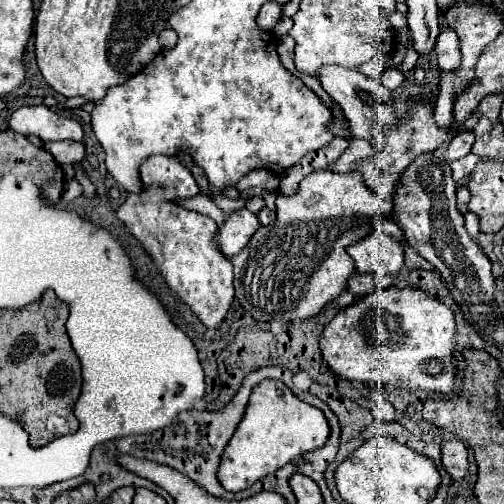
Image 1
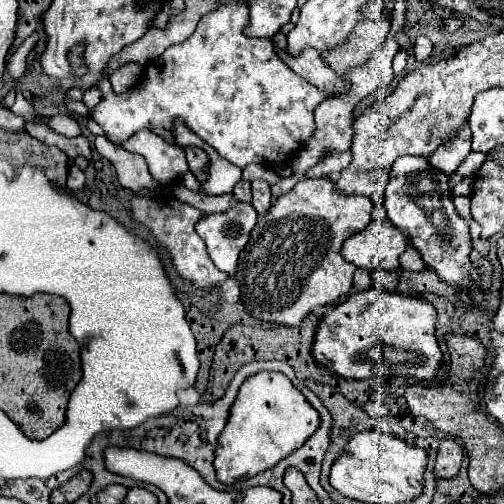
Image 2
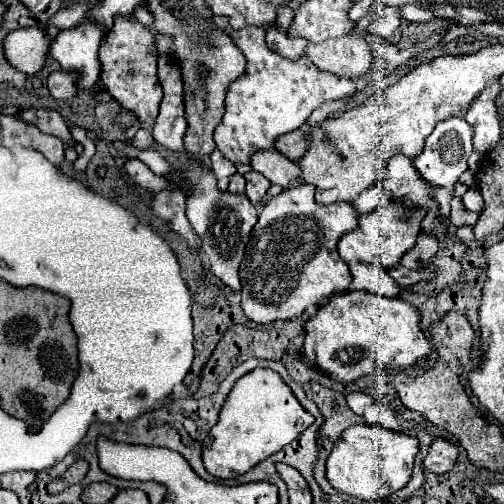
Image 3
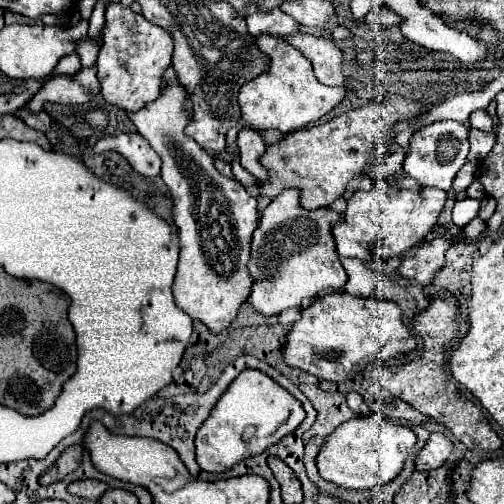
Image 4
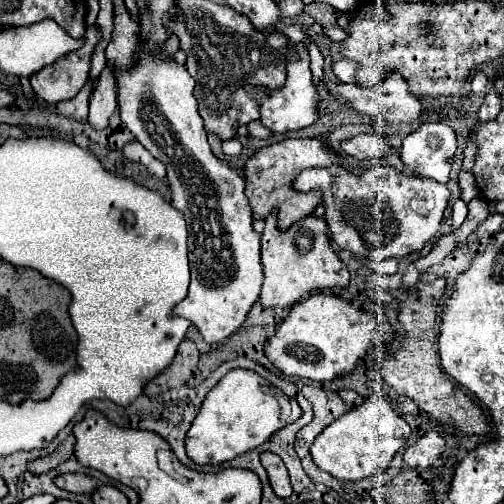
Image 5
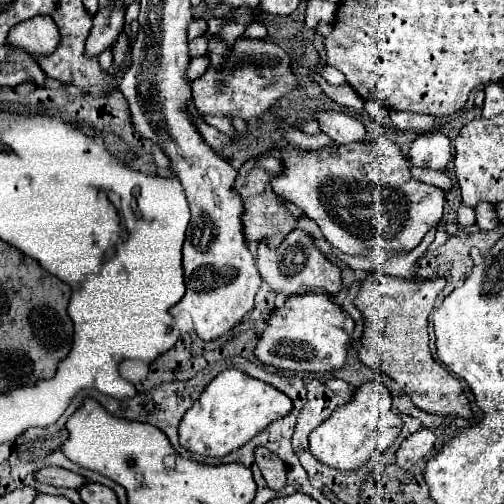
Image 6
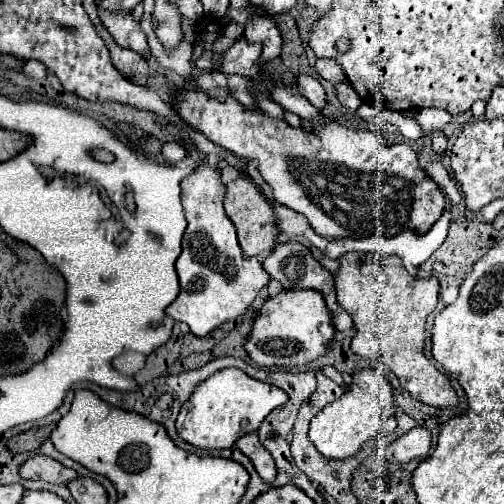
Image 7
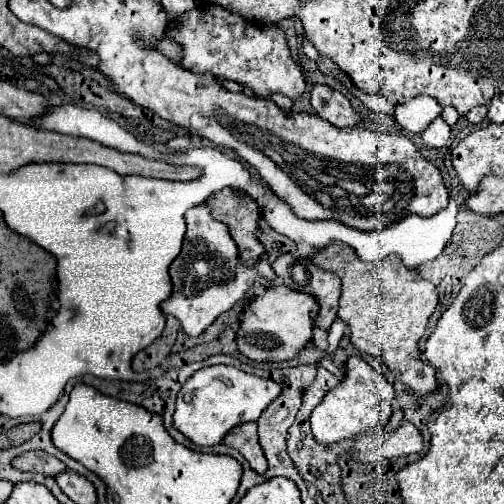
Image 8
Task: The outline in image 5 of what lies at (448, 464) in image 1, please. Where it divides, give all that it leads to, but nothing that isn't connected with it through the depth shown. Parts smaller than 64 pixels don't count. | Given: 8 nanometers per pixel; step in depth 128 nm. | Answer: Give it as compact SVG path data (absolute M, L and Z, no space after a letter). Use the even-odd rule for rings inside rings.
M424 432L404 452L404 464L414 470L428 470L432 462L442 454L444 438L438 432Z

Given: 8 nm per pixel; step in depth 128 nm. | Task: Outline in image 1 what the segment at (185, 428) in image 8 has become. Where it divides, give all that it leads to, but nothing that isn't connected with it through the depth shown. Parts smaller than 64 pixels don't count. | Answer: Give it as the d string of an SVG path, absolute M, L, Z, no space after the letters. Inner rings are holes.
M264 380L252 390L248 408L244 410L236 434L222 452L218 480L230 492L244 490L256 480L294 462L304 452L324 446L328 436L330 428L326 416L318 408L294 396L294 392L282 380Z

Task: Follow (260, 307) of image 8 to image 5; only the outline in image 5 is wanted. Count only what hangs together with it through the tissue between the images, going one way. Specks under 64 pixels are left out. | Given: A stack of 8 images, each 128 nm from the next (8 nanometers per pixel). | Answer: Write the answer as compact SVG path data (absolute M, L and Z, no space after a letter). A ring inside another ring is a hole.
M312 294L292 306L274 336L268 338L264 354L284 376L334 380L354 370L356 362L364 358L384 328L388 328L386 332L392 332L386 316L374 316L358 310L336 294Z

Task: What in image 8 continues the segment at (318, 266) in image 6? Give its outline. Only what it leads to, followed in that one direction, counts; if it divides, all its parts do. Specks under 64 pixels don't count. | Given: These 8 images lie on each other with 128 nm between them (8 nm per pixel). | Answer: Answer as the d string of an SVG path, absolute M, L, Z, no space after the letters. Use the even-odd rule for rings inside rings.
M292 254L278 256L272 262L272 268L288 288L312 294L316 298L320 312L314 320L314 328L330 330L330 324L336 320L338 312L340 298L338 276L314 266L308 258L296 258Z

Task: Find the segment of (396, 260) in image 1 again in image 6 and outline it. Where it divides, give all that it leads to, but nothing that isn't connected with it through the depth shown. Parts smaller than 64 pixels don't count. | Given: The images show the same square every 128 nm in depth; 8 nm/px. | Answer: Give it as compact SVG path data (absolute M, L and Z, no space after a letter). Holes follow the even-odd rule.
M386 138L380 140L364 140L356 144L334 144L326 152L314 150L296 150L296 148L280 148L280 160L282 160L282 172L272 178L272 190L298 206L310 220L314 220L324 238L346 254L366 254L374 246L382 248L384 252L410 252L416 248L428 230L436 228L442 210L444 210L444 192L432 184L418 182L410 176L408 158L402 154L400 146L396 142L390 142Z

